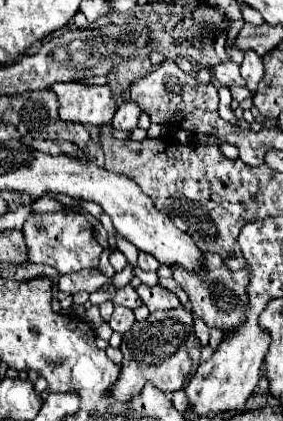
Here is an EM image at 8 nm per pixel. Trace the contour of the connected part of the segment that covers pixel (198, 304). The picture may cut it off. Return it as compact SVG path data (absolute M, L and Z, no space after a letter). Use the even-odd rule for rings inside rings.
M204 252L206 262L208 262L208 274L202 278L202 274L190 274L184 268L172 268L174 274L172 278L184 288L184 292L190 296L192 302L192 310L196 312L196 316L200 316L206 324L216 326L220 330L232 328L234 324L238 324L238 320L242 320L244 310L246 310L246 268L238 270L238 272L230 272L224 264L220 256L210 256L210 252Z

